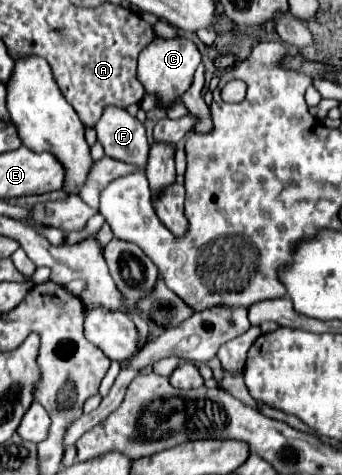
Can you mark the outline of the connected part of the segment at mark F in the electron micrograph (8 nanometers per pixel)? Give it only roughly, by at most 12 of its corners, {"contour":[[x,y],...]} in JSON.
{"contour":[[105,106],[95,132],[107,156],[145,170],[145,126]]}

